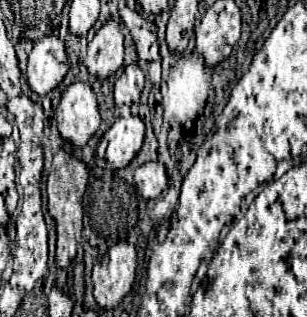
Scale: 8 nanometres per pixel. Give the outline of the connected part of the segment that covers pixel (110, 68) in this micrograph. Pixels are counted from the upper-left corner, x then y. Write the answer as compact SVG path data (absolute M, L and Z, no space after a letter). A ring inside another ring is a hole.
M110 20L96 32L92 42L88 44L84 64L92 78L104 80L118 72L124 60L122 56L124 56L124 36L120 32L120 26L114 20Z

